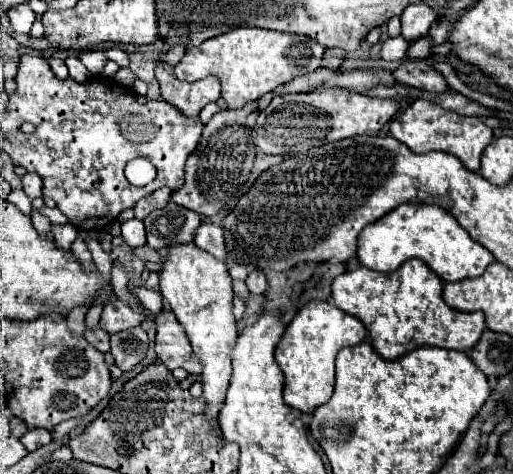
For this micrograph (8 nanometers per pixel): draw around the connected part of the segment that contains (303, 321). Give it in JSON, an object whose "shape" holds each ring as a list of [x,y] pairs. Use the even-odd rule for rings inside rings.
{"shape":[[[309,301],[307,305],[303,305],[293,317],[293,321],[287,325],[275,349],[275,359],[285,373],[285,403],[303,413],[313,413],[317,407],[321,407],[333,395],[335,357],[339,349],[357,345],[365,339],[365,325],[357,317],[331,305],[329,301]]]}

